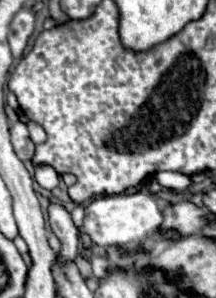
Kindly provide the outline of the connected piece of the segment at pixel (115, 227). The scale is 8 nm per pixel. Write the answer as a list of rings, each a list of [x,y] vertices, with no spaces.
[[[138,191],[132,195],[110,195],[110,197],[96,197],[84,209],[84,219],[80,225],[80,233],[86,233],[94,245],[130,245],[138,243],[144,237],[152,235],[162,223],[162,211],[156,205],[156,199],[146,193]]]

